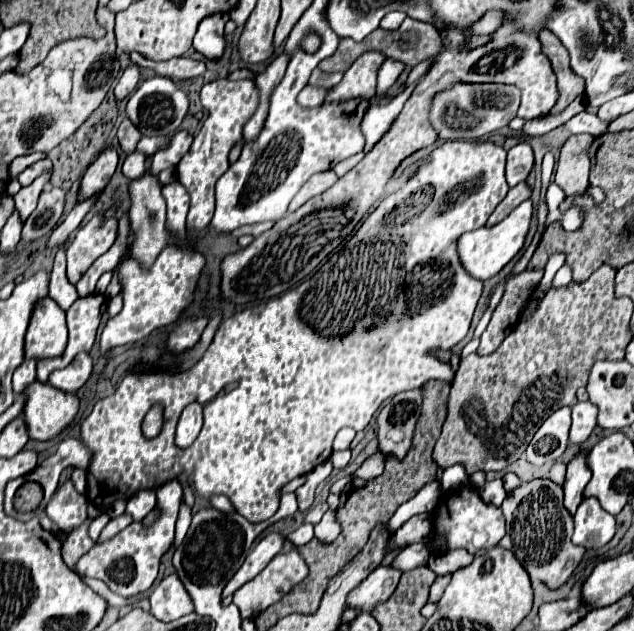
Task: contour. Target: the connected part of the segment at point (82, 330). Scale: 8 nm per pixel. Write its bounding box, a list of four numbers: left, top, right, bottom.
[37,294,105,382]

